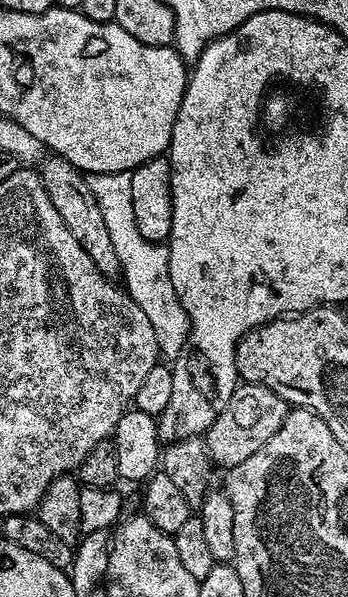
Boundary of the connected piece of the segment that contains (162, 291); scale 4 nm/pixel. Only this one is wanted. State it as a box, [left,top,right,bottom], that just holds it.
[102,210,190,360]

